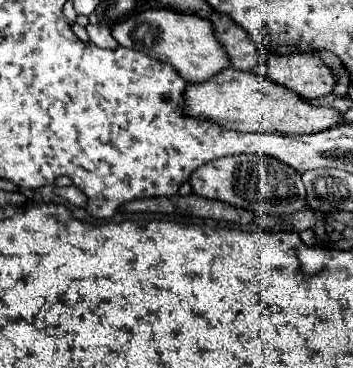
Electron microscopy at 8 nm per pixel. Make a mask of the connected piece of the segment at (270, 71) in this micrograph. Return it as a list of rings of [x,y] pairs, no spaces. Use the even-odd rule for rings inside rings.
[[[301,52],[285,55],[276,55],[268,53],[267,62],[267,78],[271,78],[273,82],[291,88],[293,92],[297,92],[301,98],[305,100],[313,100],[313,98],[321,98],[331,94],[331,86],[335,86],[335,72],[325,66],[319,58],[319,54],[315,52]]]

